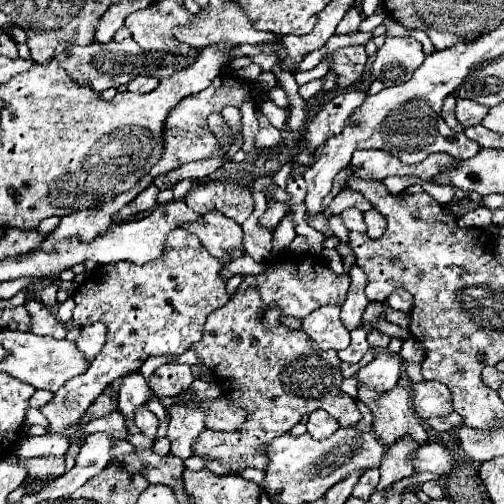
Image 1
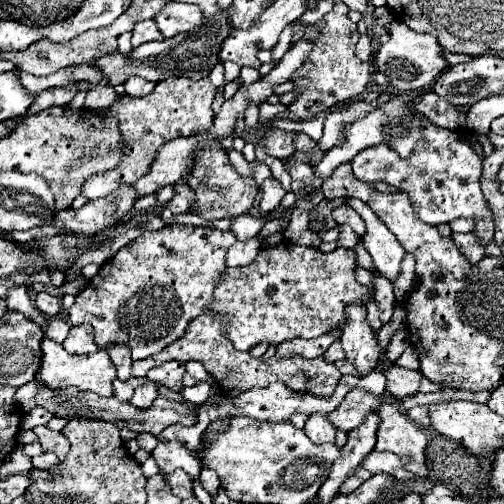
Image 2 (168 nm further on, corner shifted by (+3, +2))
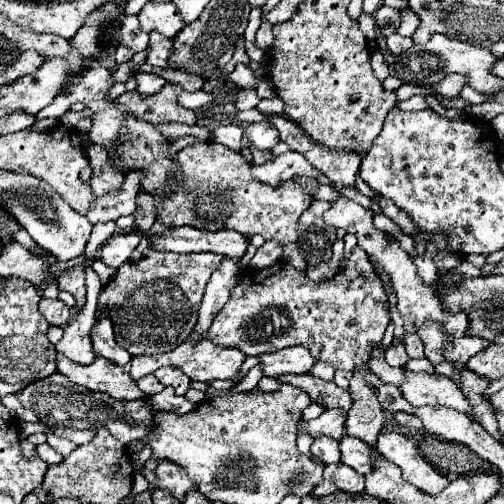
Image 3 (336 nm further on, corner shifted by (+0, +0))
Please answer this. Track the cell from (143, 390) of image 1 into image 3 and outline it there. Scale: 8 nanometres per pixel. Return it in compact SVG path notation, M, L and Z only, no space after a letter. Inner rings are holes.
M104 316L92 332L92 342L94 342L94 352L110 362L116 362L118 366L124 366L132 360L132 356L120 348L114 340L114 332L112 332L112 322L108 320L108 316Z

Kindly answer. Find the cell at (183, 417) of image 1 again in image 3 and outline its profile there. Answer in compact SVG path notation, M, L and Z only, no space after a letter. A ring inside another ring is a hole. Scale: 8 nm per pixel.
M160 460L158 468L156 468L156 486L158 488L166 488L168 492L172 492L178 500L184 498L184 494L194 488L194 482L188 478L186 470L170 460Z

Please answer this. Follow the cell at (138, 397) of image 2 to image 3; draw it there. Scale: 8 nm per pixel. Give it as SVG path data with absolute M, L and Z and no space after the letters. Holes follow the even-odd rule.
M152 374L146 376L146 378L140 378L136 384L138 384L138 388L140 388L146 396L150 396L150 394L158 394L158 392L164 390L164 386L162 386L162 384L156 380L156 376L152 376Z

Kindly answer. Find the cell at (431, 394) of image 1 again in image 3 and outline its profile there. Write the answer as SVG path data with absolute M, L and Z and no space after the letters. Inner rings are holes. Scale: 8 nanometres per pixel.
M370 358L368 366L370 366L370 370L372 370L382 382L386 382L386 384L400 386L400 384L406 380L406 374L404 374L406 370L404 370L404 368L392 368L392 366L388 366L382 358Z

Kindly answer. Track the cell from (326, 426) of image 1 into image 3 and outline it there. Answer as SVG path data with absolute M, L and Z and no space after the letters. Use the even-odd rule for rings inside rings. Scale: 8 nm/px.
M318 436L318 438L314 438L310 452L314 458L322 460L324 464L332 464L332 462L340 460L340 448L338 446L340 446L338 440L334 440L330 436Z

